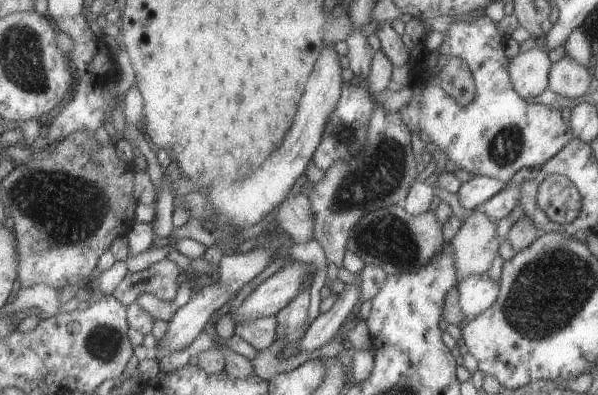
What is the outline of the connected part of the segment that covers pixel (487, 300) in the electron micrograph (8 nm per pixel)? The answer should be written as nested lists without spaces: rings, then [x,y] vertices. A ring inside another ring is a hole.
[[[486,273],[466,276],[459,279],[455,286],[465,321],[484,311],[499,292],[498,281],[491,280]]]

